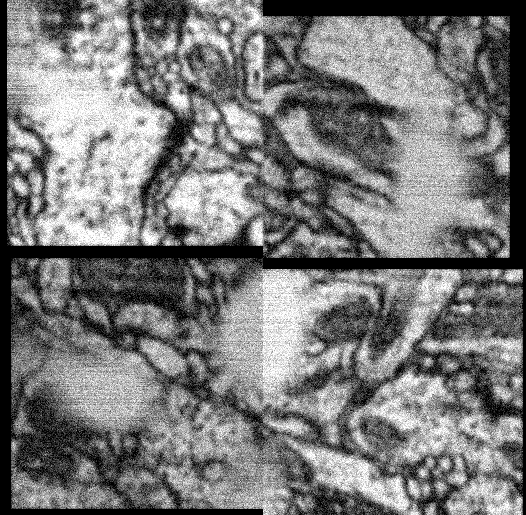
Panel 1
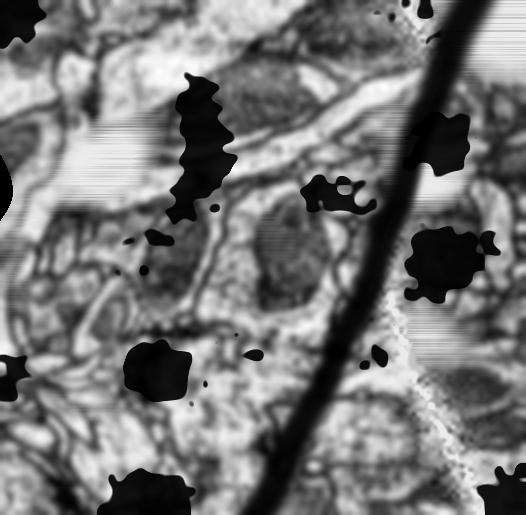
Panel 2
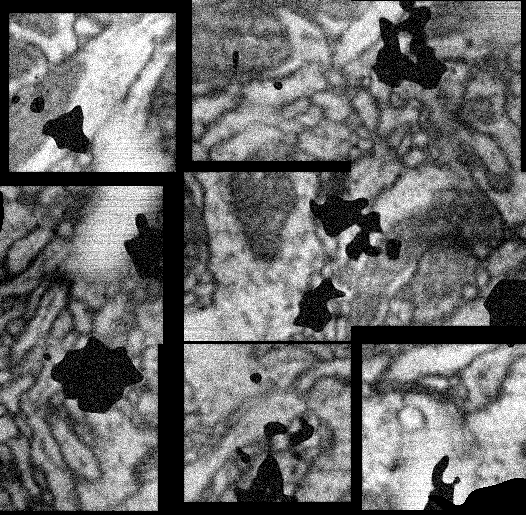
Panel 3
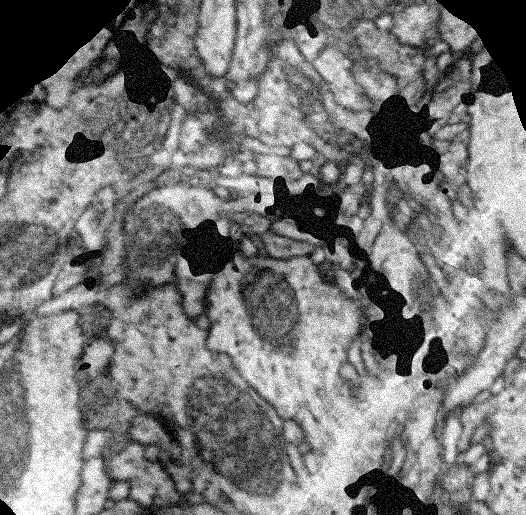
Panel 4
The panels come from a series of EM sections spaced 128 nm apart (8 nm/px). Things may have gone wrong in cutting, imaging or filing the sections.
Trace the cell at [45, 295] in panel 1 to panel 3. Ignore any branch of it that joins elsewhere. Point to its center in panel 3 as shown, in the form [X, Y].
[478, 160]

